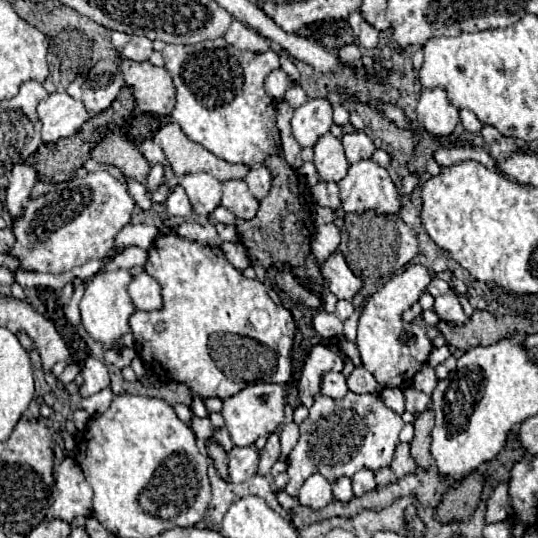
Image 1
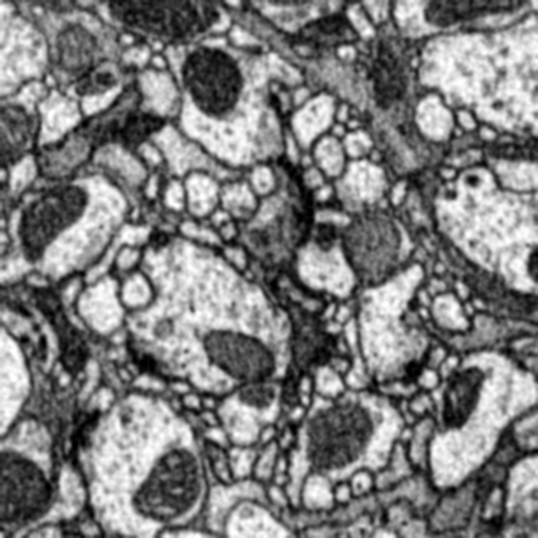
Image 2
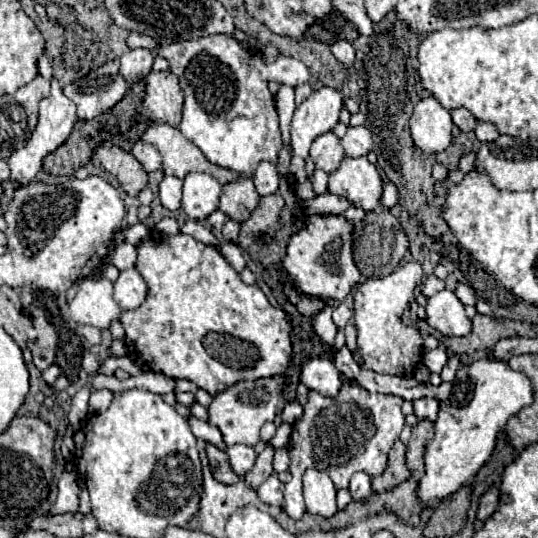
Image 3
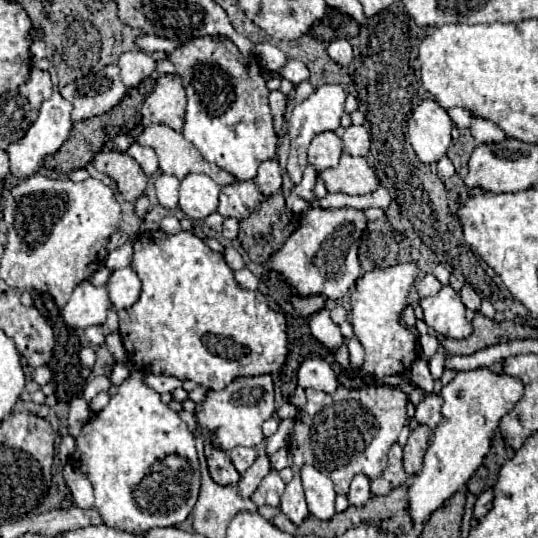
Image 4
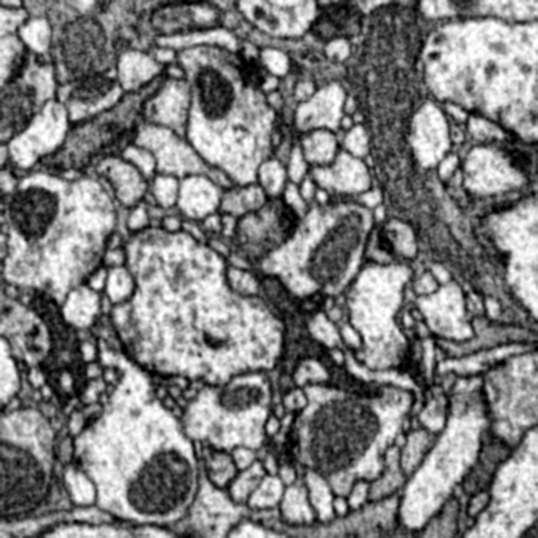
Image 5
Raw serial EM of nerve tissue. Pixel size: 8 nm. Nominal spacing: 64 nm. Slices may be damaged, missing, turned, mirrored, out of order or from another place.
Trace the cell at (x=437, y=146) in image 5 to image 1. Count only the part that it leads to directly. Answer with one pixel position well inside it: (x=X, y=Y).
(x=437, y=117)

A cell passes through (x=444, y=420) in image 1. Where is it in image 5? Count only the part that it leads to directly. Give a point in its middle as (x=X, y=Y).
(x=431, y=487)

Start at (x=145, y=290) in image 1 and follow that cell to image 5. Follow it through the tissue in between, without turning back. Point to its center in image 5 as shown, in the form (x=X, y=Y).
(x=119, y=287)

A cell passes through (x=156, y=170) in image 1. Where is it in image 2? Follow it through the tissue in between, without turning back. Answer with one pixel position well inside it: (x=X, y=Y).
(x=151, y=191)

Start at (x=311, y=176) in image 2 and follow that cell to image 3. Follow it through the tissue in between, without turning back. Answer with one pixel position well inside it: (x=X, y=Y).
(x=320, y=179)

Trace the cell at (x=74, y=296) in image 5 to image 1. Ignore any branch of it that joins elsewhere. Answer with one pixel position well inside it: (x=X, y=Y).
(x=105, y=311)

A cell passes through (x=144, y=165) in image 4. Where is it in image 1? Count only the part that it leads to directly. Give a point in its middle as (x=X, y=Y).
(x=148, y=149)

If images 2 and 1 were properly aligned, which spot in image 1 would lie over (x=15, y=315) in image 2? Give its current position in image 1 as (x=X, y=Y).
(x=15, y=315)

